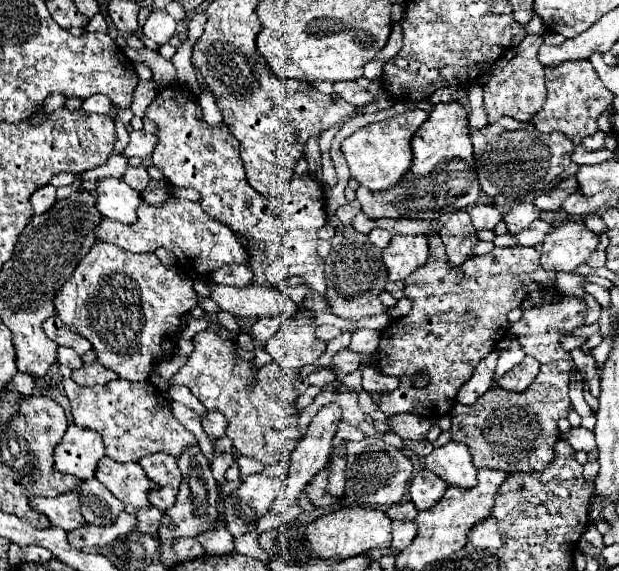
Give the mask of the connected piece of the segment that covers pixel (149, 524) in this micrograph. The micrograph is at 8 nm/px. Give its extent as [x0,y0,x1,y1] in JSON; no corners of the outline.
[137,507,163,537]

